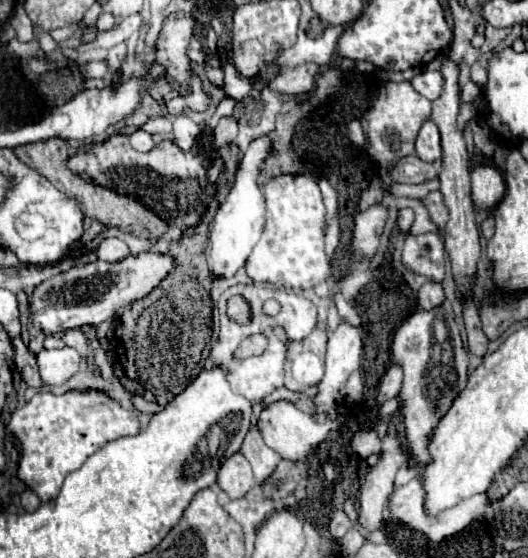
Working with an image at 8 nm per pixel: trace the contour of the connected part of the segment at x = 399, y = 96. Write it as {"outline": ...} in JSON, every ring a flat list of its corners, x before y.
{"outline":[[385,82,373,107,368,108,360,117,365,136,369,138,369,154,383,168,415,154,415,138,423,122,429,118,429,110,431,102,417,94,409,82]]}

